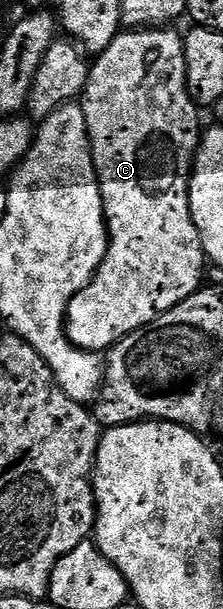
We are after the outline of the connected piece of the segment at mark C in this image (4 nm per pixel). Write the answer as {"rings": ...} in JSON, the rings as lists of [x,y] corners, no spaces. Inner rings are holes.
{"rings":[[[158,27],[140,31],[121,31],[117,38],[108,45],[102,53],[92,62],[89,70],[89,81],[85,84],[81,109],[87,119],[89,142],[93,148],[93,162],[97,168],[97,181],[101,185],[101,198],[105,204],[105,224],[109,233],[109,249],[105,252],[103,263],[97,269],[96,275],[89,280],[87,287],[71,299],[65,312],[65,333],[69,342],[82,351],[108,351],[116,342],[122,341],[127,335],[145,328],[157,318],[171,311],[179,303],[202,288],[201,268],[207,265],[204,249],[197,228],[193,223],[193,216],[189,207],[189,178],[193,171],[193,159],[197,155],[199,144],[199,129],[197,133],[197,113],[199,106],[193,102],[187,87],[185,74],[185,43],[182,34],[176,33],[173,27]]]}

